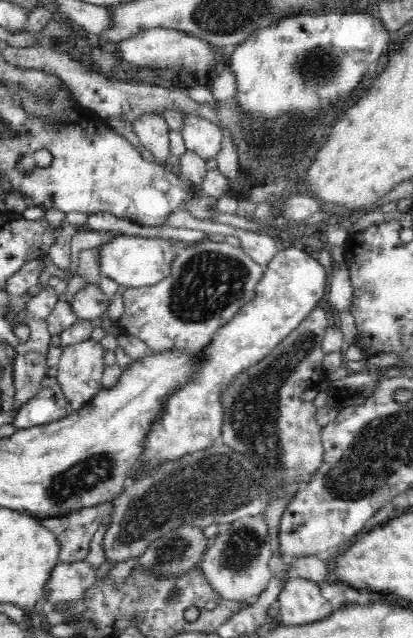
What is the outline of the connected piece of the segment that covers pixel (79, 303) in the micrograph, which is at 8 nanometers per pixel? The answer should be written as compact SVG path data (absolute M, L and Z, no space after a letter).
M99 283L85 286L68 298L70 298L73 312L80 319L93 320L101 317L106 314L110 304L110 296L103 293Z

